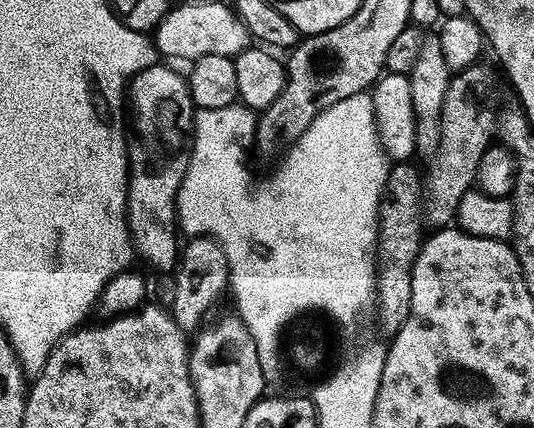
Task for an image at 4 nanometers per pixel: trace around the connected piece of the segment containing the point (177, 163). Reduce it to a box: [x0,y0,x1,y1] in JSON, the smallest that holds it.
[126,64,196,271]

